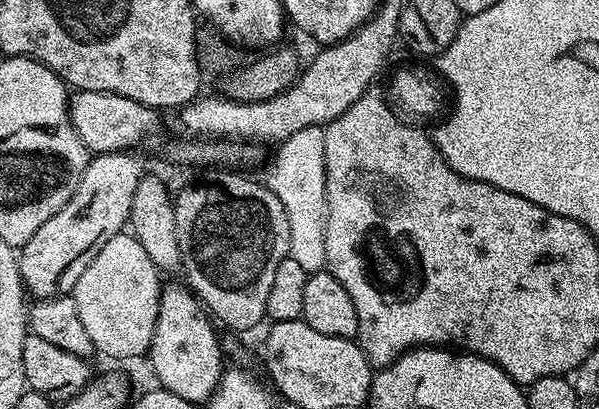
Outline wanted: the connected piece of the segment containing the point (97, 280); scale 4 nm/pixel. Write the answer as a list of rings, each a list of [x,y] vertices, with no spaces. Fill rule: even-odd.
[[[127,231],[118,233],[114,238],[110,238],[110,242],[106,242],[106,246],[102,246],[102,250],[98,250],[98,254],[94,254],[94,262],[90,262],[90,266],[86,266],[86,270],[82,270],[82,278],[78,278],[78,282],[71,290],[71,298],[78,306],[78,318],[82,318],[82,326],[86,326],[86,334],[90,334],[90,342],[93,349],[97,353],[105,352],[108,356],[113,356],[116,360],[128,360],[131,356],[140,356],[149,351],[154,338],[154,326],[158,322],[158,314],[160,313],[160,294],[162,291],[162,273],[160,269],[154,266],[154,262],[150,262],[150,254],[146,254],[142,242],[138,242],[135,235],[129,234]]]

